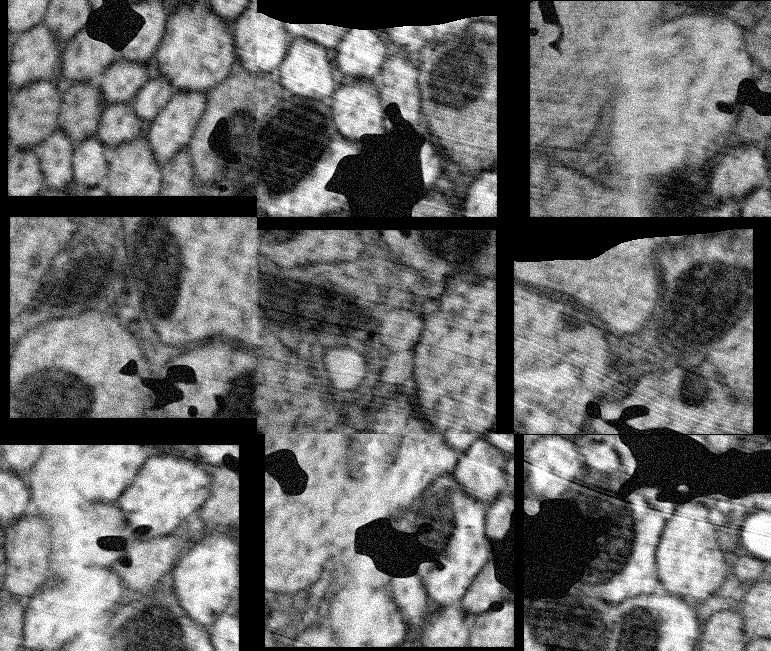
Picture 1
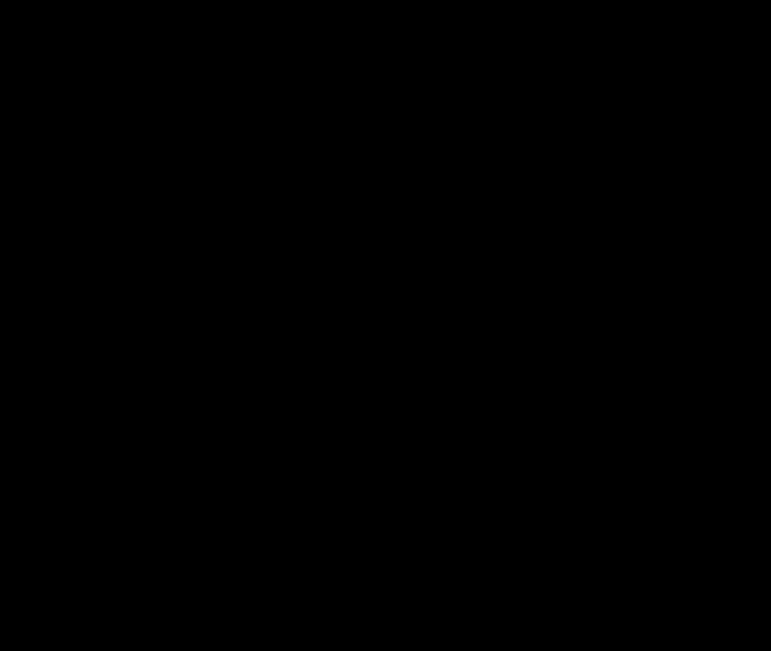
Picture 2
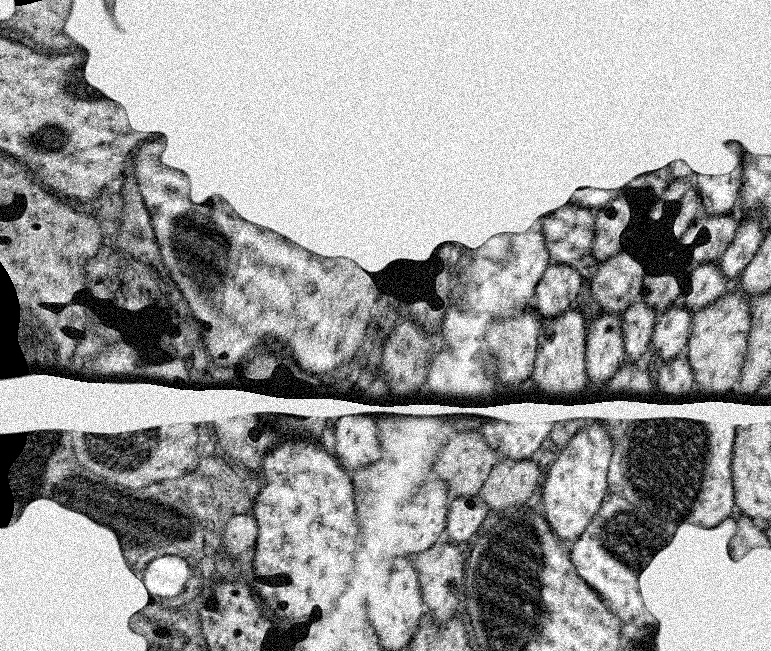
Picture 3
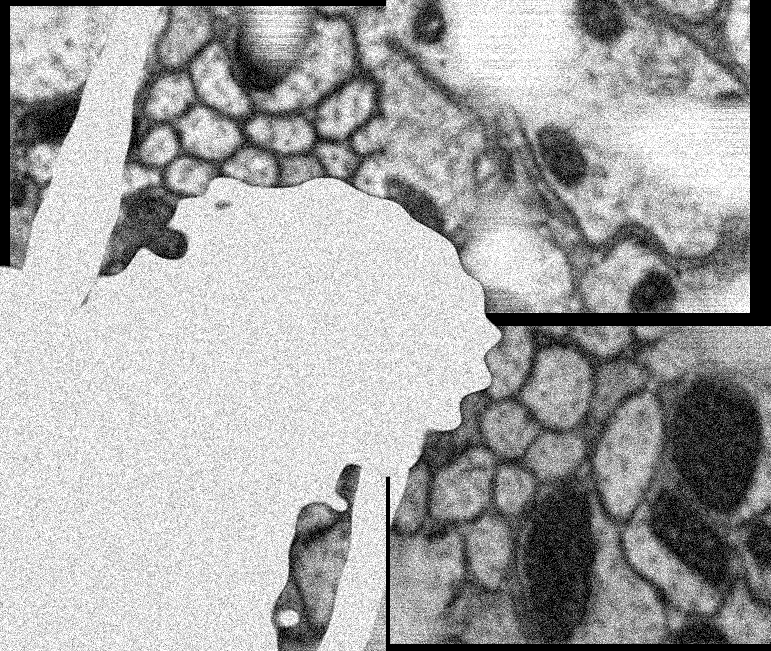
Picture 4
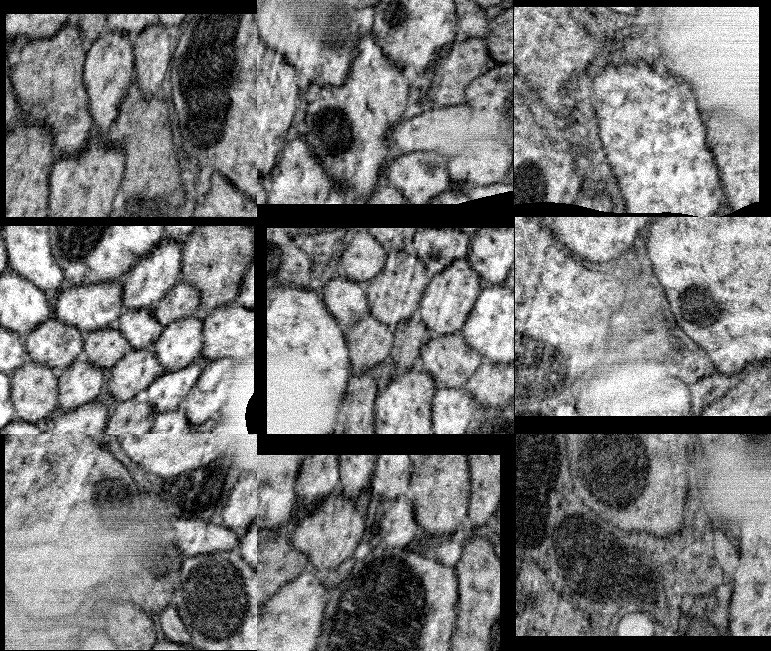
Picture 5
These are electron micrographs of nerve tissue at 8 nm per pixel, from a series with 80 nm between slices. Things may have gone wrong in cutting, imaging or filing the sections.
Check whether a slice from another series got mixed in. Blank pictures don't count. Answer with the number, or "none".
none

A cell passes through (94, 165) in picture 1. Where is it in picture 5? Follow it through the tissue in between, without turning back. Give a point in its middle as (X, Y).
(392, 476)

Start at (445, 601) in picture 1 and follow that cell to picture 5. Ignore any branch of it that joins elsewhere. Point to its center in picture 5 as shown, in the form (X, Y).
(227, 607)

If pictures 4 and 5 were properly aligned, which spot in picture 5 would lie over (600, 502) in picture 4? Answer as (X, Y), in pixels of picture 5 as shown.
(246, 23)

